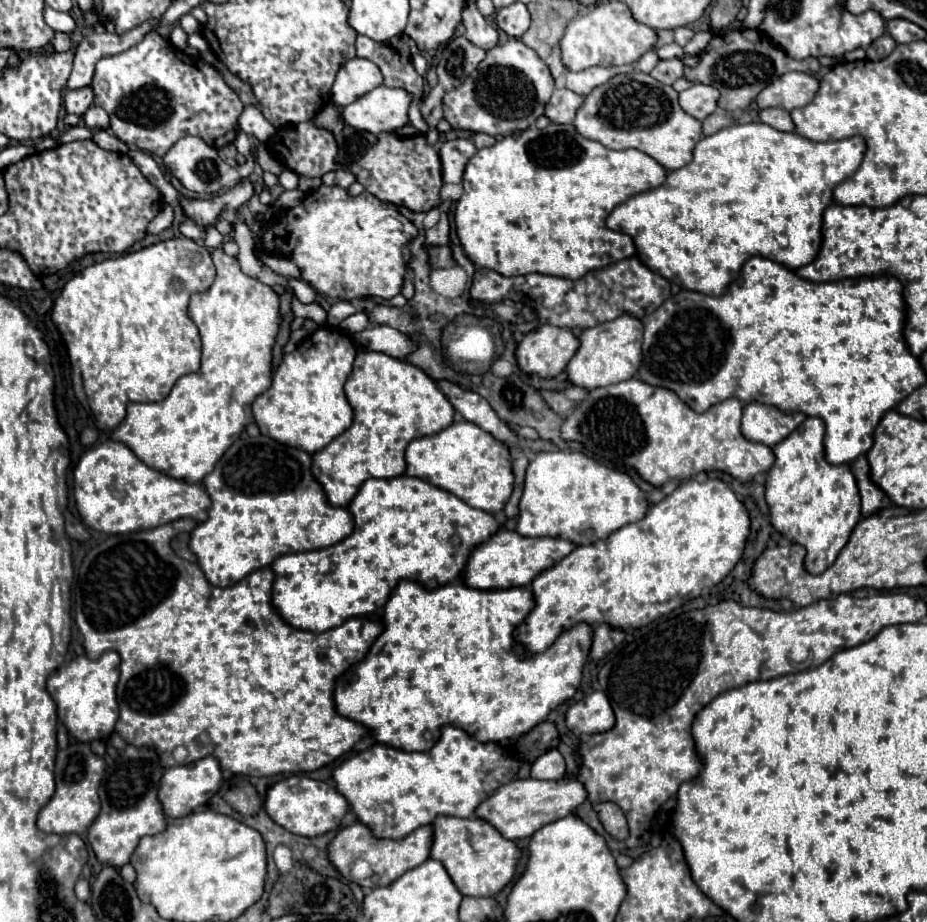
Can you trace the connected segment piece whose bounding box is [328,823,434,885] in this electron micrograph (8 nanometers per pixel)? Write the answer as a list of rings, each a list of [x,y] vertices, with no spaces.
[[[354,823],[348,825],[344,829],[338,831],[338,835],[334,837],[334,841],[328,845],[328,859],[334,863],[334,867],[346,877],[350,879],[350,867],[354,865],[354,861],[364,859],[372,865],[374,873],[380,875],[380,883],[378,885],[390,885],[396,877],[400,877],[402,873],[418,867],[420,863],[424,863],[430,857],[430,849],[432,849],[432,827],[420,827],[414,833],[410,833],[404,839],[378,839],[374,837],[372,829],[364,823]]]

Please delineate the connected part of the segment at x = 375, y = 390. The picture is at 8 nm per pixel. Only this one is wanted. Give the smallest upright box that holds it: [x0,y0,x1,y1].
[312,351,454,507]

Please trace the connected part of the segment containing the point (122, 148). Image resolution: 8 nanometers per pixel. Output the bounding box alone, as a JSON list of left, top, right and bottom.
[92,129,128,153]

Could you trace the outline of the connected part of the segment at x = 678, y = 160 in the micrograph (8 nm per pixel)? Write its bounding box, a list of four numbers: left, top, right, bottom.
[574,71,702,171]

